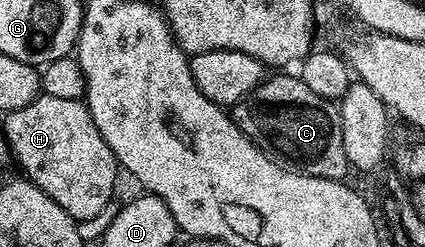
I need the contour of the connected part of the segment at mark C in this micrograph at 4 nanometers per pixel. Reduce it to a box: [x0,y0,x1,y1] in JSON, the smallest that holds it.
[231,73,350,180]

